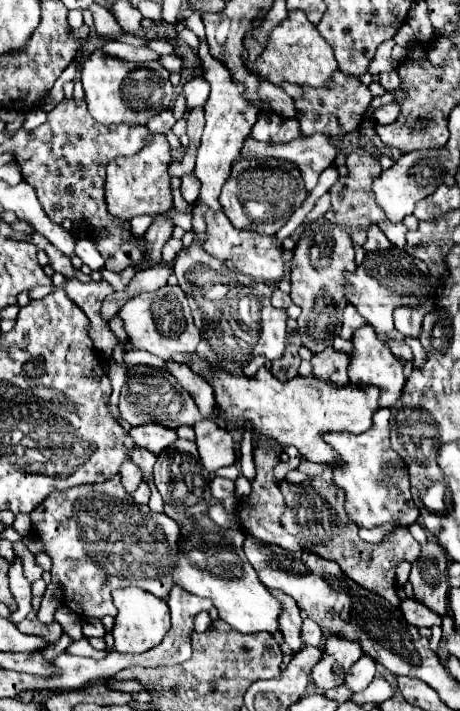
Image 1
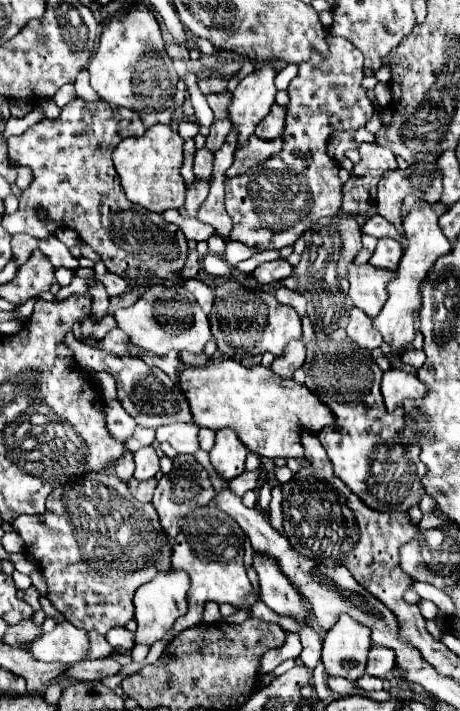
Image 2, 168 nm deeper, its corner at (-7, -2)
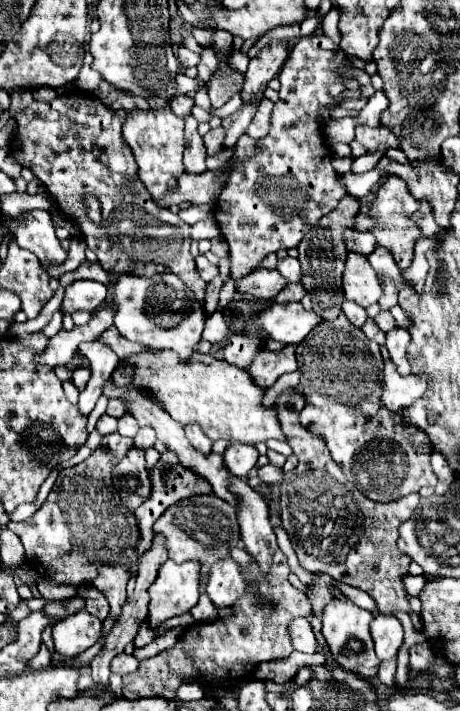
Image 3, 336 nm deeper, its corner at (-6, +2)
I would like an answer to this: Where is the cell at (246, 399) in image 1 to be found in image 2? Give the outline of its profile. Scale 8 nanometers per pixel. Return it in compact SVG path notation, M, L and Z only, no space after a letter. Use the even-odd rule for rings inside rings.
M210 358L204 366L178 370L178 386L184 392L194 422L202 428L232 428L244 446L266 458L304 458L300 424L318 432L334 422L332 412L304 384L276 376L264 366L242 366L230 358Z

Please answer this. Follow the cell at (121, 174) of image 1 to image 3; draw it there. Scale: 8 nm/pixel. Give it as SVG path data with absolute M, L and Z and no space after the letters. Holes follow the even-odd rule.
M171 108L159 110L131 110L125 124L123 124L123 138L131 148L135 162L139 166L139 180L145 184L153 200L163 198L167 192L177 188L177 180L183 174L183 118L175 116Z

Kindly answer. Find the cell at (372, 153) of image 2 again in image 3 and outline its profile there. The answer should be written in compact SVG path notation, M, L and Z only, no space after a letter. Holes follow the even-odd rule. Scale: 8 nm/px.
M357 126L355 128L355 140L367 148L367 154L375 154L381 144L387 144L389 148L399 146L399 140L395 140L395 136L391 136L391 132L387 132L385 128L373 130L367 126Z

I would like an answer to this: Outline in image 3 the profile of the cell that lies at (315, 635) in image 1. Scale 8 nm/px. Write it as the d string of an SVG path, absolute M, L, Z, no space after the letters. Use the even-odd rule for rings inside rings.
M295 618L291 620L291 640L293 640L293 646L295 650L299 652L305 652L305 654L315 654L317 652L317 640L315 640L315 634L313 634L313 628L309 624L307 618Z

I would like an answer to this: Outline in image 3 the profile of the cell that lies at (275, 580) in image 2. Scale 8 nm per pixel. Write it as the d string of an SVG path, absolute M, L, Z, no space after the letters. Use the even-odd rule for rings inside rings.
M231 476L231 492L239 496L239 526L245 550L257 562L263 574L269 574L273 564L273 554L279 550L277 538L269 524L267 500L261 492L247 486L245 480Z

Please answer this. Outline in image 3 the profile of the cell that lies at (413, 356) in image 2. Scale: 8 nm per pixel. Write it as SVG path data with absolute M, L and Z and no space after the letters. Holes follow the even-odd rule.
M395 328L391 332L387 332L387 350L391 354L391 360L397 364L401 374L411 374L411 364L407 360L407 346L411 342L411 336L407 330L403 328Z

